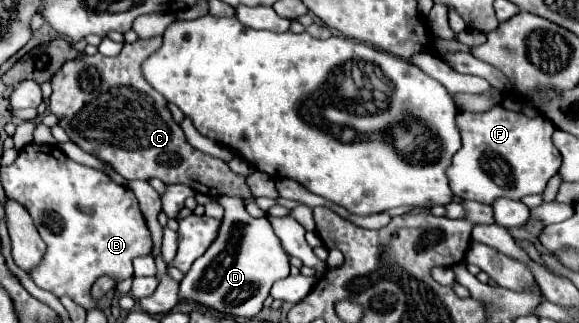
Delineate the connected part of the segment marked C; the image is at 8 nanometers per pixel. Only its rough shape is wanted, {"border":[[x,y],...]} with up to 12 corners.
{"border":[[162,37],[64,63],[58,125],[128,181],[216,197],[246,177],[194,149],[142,63]]}

